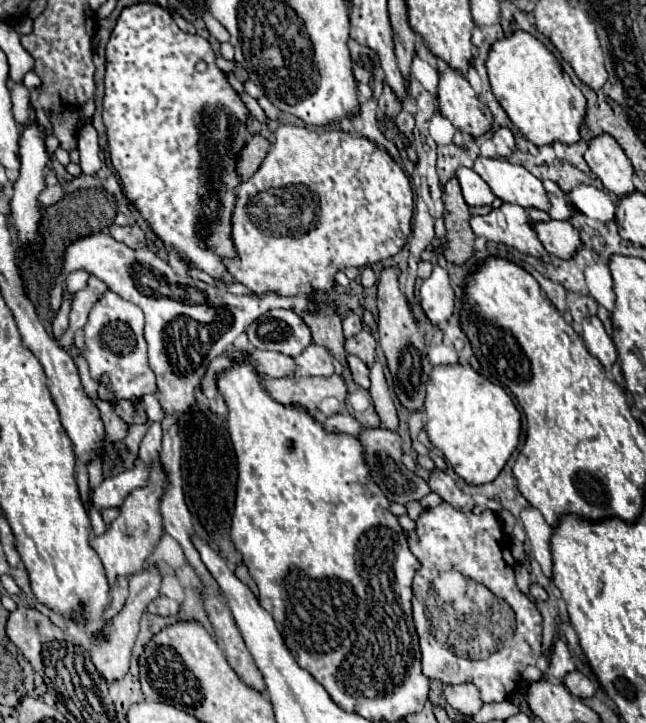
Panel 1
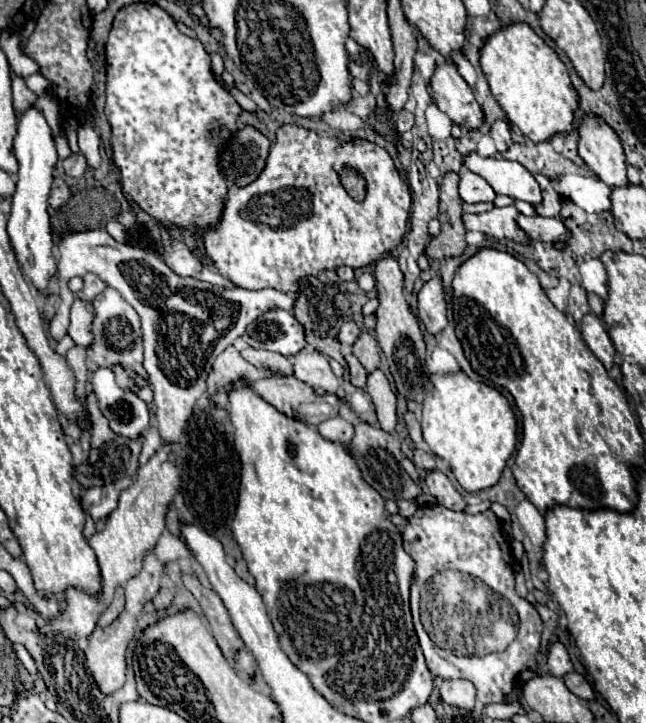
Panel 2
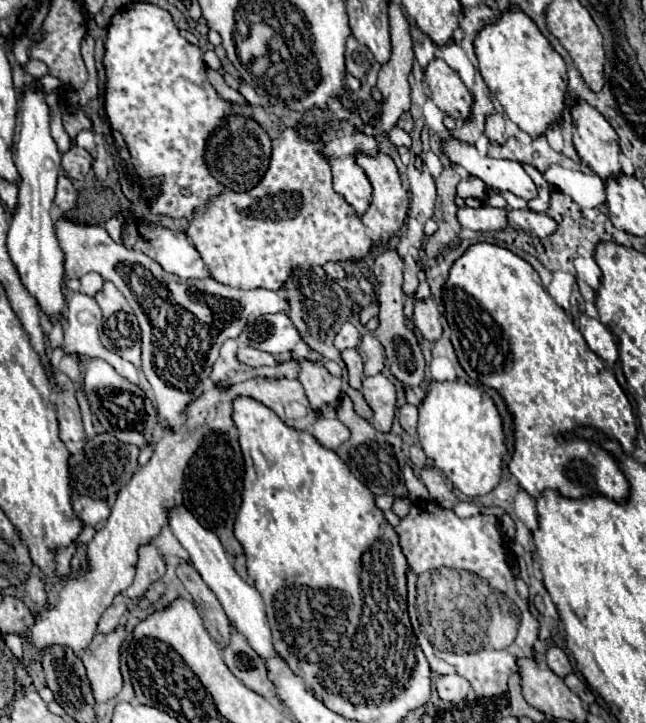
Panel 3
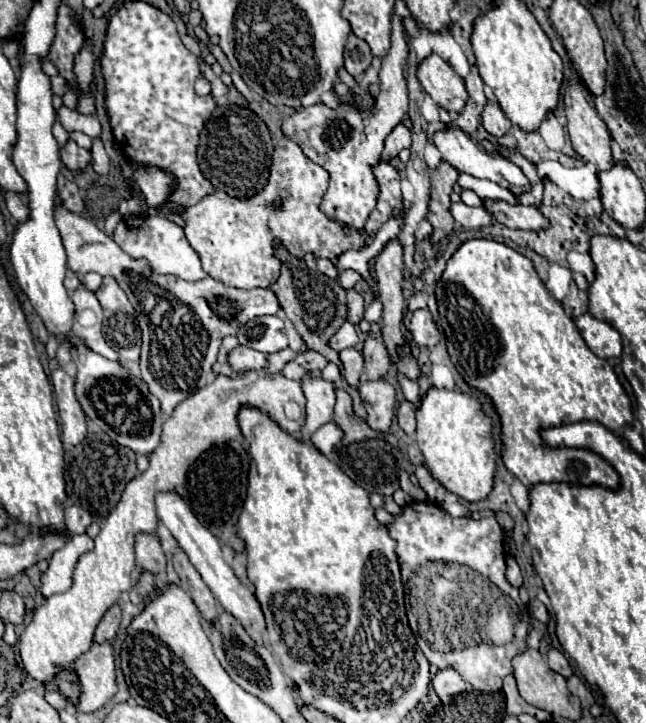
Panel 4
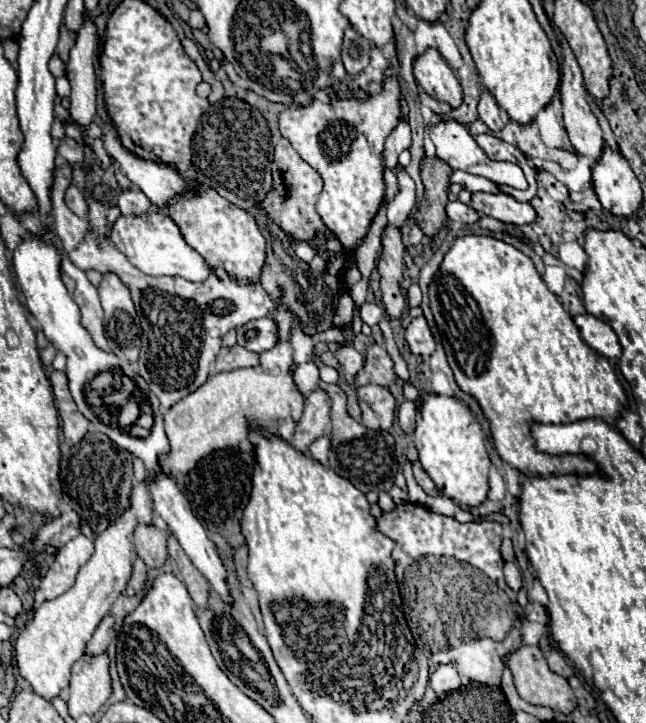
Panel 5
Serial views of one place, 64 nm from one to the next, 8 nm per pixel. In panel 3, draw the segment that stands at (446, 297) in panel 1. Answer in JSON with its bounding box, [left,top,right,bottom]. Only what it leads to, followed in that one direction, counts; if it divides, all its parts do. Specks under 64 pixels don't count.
[412,300,442,342]

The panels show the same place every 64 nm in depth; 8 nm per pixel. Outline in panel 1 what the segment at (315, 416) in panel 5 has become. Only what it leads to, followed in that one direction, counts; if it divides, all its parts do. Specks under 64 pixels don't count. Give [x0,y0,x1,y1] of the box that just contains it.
[294,344,334,378]

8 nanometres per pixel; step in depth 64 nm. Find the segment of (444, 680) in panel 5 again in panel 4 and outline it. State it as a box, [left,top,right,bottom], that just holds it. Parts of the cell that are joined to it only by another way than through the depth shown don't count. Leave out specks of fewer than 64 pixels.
[432,668,468,702]

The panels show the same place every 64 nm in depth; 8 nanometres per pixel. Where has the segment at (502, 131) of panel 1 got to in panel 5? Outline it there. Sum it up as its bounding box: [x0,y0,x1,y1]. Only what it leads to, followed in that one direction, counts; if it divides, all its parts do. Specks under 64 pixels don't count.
[478,92,504,132]

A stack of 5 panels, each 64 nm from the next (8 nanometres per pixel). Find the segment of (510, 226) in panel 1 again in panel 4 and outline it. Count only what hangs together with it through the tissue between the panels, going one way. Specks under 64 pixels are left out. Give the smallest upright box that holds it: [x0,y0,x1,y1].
[450,202,494,228]

